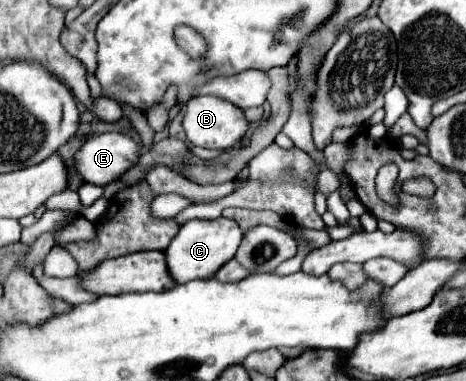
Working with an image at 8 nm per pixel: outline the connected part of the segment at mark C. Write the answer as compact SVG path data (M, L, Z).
M217 218L217 220L189 220L179 228L179 234L169 244L167 252L167 266L171 276L177 284L195 280L195 278L211 278L215 272L235 256L241 244L243 232L235 220Z

